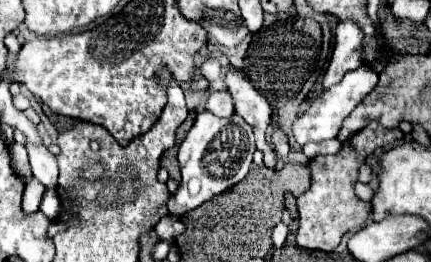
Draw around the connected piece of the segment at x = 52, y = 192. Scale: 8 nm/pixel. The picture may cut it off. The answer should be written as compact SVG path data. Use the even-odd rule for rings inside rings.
M48 189L48 191L44 193L40 211L42 211L50 221L56 221L56 219L58 219L58 213L62 211L62 201L60 201L60 195L58 195L56 189Z

